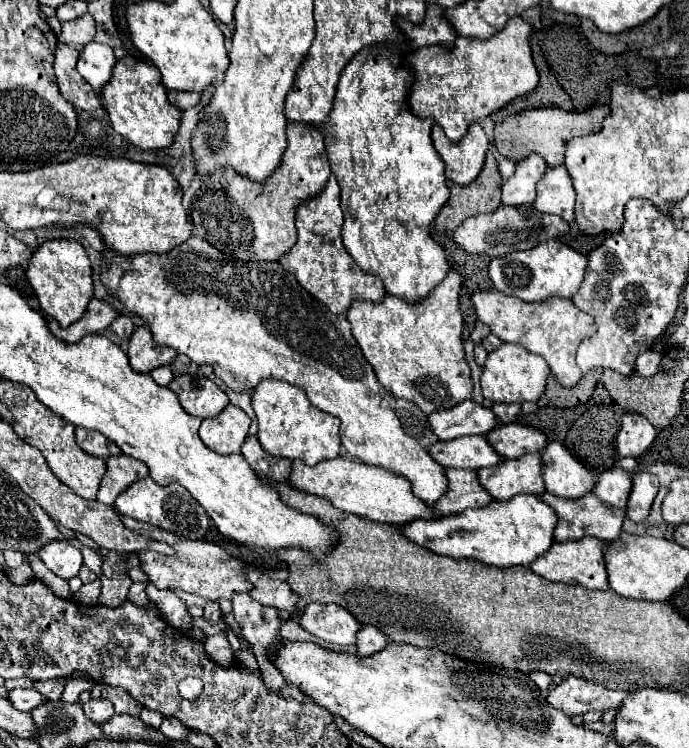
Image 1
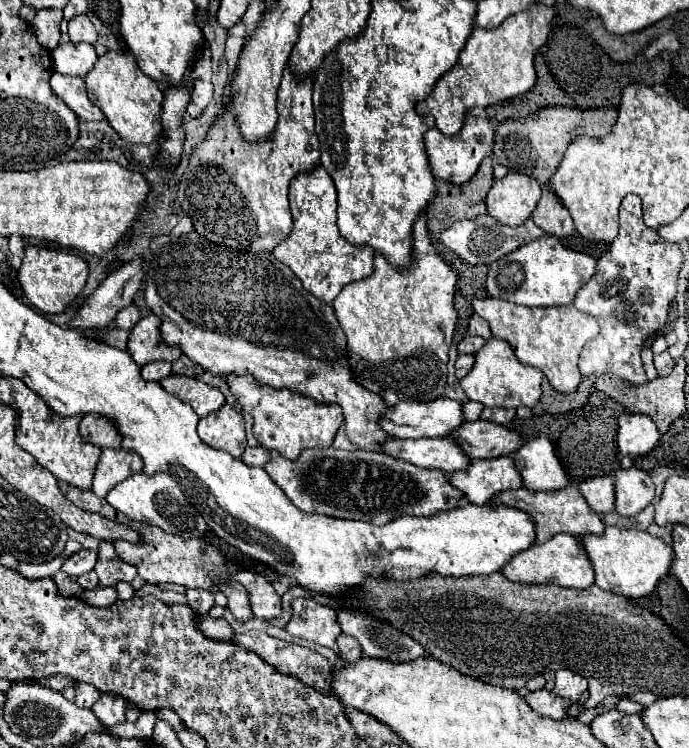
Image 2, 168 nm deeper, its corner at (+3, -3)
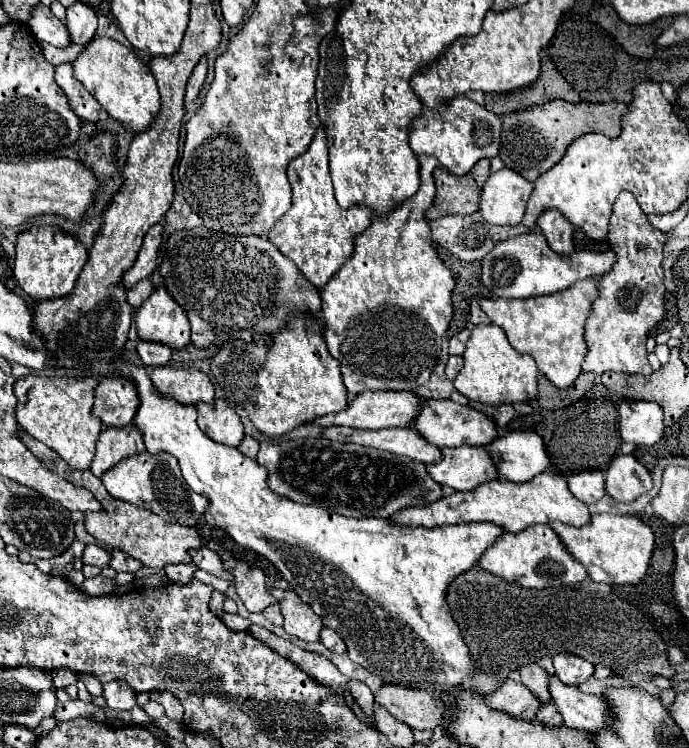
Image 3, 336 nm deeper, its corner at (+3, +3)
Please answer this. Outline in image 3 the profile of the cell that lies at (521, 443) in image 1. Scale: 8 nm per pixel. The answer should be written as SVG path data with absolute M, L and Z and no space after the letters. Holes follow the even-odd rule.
M424 400L420 406L416 418L412 420L412 428L430 444L444 448L444 446L484 446L488 440L494 440L498 436L496 426L492 420L488 420L482 412L470 408L470 406L460 406L452 400Z

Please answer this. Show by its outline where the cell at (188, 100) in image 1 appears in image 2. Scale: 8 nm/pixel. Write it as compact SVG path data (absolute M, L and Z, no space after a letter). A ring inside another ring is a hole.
M192 80L190 102L188 102L188 106L186 106L186 112L188 112L192 118L200 116L200 112L212 102L212 94L214 94L212 82L206 82L206 80Z

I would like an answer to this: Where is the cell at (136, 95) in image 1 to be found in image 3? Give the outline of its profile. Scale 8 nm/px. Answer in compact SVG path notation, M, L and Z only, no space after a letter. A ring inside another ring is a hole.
M94 36L94 40L72 62L72 70L76 80L100 102L100 106L112 118L130 126L134 132L146 130L152 118L156 118L160 110L156 80L132 48L106 36Z

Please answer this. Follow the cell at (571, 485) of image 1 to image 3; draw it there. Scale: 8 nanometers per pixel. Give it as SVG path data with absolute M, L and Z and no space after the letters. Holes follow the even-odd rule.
M508 432L486 446L500 478L528 482L550 464L544 442L536 432Z

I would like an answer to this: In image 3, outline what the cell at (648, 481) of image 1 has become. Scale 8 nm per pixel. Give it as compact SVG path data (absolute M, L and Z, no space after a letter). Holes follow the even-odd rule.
M616 456L606 470L606 492L620 502L634 502L638 496L650 492L650 472L634 456Z

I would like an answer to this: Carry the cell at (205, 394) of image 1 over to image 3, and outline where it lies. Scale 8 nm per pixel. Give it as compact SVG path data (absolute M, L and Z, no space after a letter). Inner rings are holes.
M158 366L150 370L150 380L154 390L162 396L170 396L180 404L198 404L212 402L214 388L210 378L196 368L176 368L176 366Z

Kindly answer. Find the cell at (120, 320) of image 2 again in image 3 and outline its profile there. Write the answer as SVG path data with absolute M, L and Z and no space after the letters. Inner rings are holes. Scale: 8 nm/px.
M144 278L140 282L136 282L130 290L128 290L128 302L134 308L140 308L140 304L152 294L152 278Z

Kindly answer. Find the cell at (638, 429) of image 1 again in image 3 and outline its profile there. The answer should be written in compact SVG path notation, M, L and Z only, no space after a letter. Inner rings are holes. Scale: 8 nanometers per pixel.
M624 400L618 404L620 436L624 442L652 446L664 434L664 414L654 402Z

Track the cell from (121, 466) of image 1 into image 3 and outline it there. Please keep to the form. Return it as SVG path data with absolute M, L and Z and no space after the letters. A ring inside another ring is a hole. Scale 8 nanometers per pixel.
M106 426L96 442L96 456L92 460L92 474L102 476L108 468L118 464L122 458L128 458L136 452L144 452L144 442L142 442L142 432L134 426L122 426L122 428L110 428Z

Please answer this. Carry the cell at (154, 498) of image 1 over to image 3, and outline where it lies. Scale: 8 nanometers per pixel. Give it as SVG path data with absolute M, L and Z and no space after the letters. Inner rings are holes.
M140 452L136 456L128 456L120 460L120 464L112 466L108 472L102 474L102 484L112 496L126 500L130 504L140 504L156 512L158 516L164 516L164 520L172 520L184 526L196 526L196 520L204 514L208 506L208 500L196 494L186 484L186 480L182 478L178 460L168 452L158 452L158 454Z

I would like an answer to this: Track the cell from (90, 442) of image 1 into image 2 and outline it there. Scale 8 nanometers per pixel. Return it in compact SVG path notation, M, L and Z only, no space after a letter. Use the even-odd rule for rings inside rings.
M82 418L80 436L84 442L98 448L120 450L120 434L116 434L116 430L112 430L112 422L104 422L104 418Z

